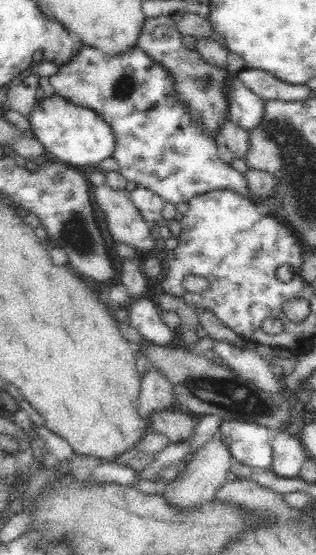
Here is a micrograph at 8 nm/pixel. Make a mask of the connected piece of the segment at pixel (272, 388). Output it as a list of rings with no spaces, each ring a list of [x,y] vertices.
[[[216,340],[214,343],[216,360],[228,365],[242,378],[254,382],[262,391],[270,396],[277,396],[282,391],[280,377],[274,375],[271,364],[259,357],[253,350],[245,351],[232,347],[226,341]]]

